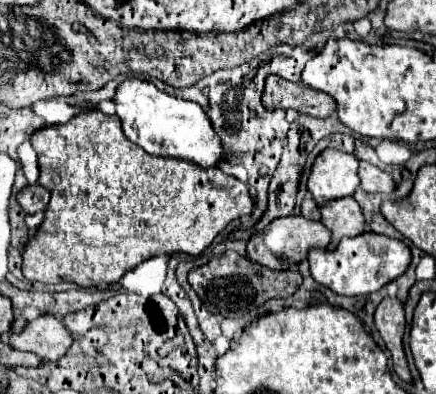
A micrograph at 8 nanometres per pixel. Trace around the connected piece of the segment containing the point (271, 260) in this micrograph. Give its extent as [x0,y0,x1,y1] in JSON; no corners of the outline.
[247,216,331,270]

